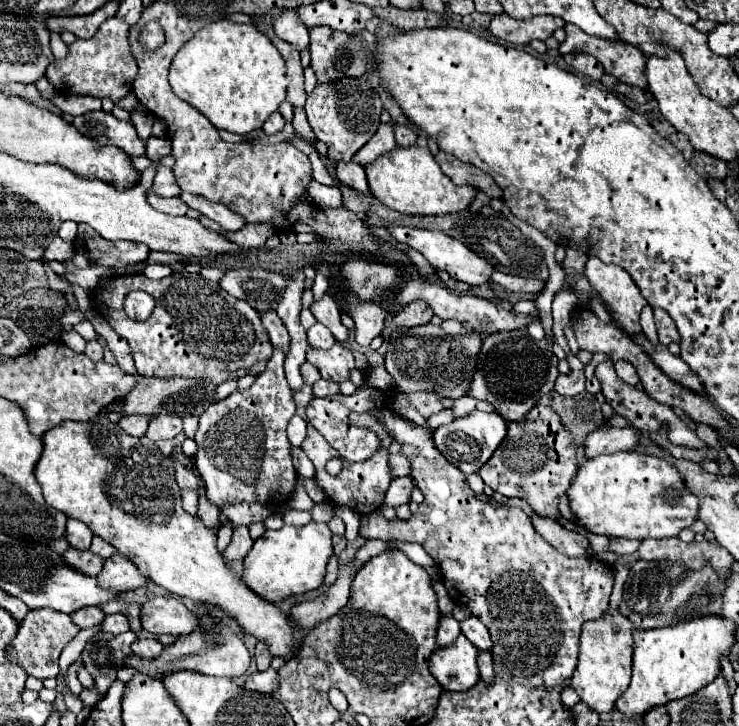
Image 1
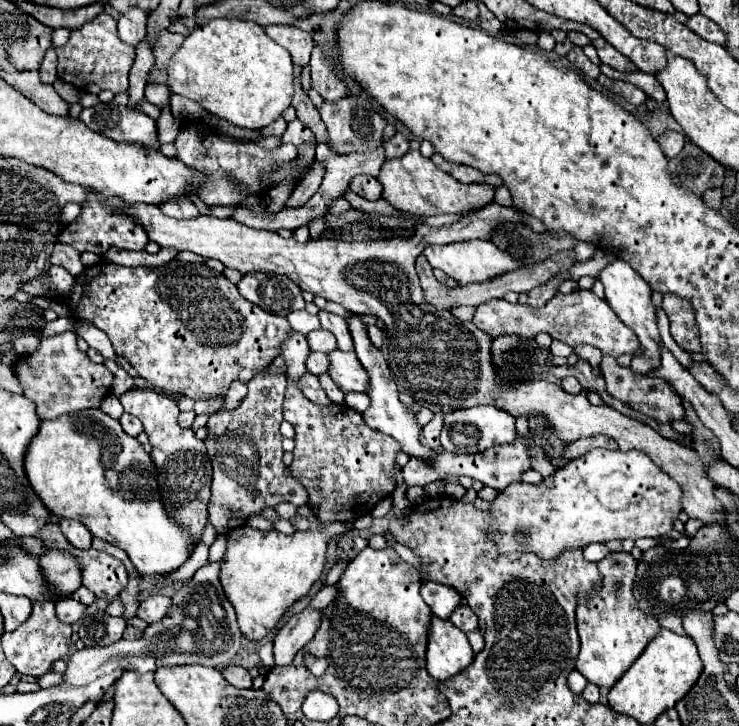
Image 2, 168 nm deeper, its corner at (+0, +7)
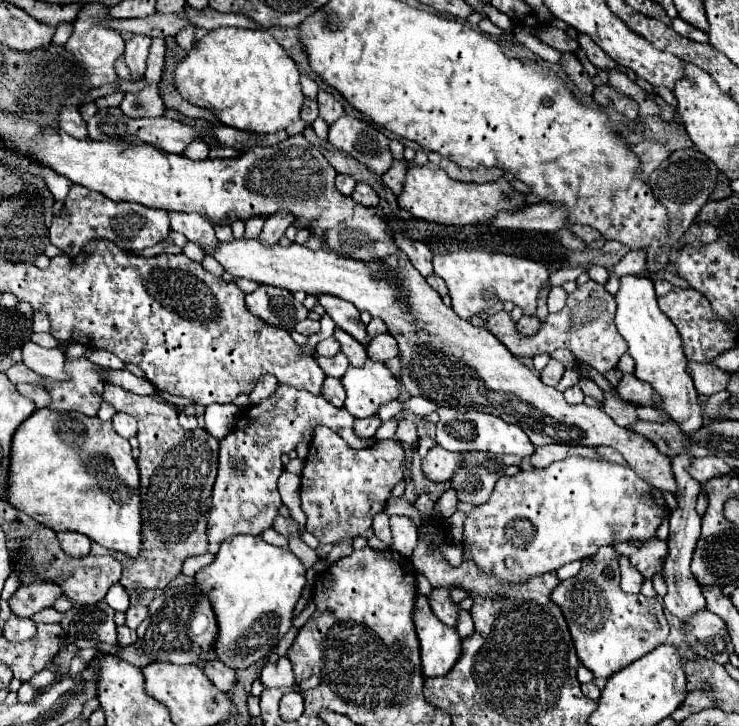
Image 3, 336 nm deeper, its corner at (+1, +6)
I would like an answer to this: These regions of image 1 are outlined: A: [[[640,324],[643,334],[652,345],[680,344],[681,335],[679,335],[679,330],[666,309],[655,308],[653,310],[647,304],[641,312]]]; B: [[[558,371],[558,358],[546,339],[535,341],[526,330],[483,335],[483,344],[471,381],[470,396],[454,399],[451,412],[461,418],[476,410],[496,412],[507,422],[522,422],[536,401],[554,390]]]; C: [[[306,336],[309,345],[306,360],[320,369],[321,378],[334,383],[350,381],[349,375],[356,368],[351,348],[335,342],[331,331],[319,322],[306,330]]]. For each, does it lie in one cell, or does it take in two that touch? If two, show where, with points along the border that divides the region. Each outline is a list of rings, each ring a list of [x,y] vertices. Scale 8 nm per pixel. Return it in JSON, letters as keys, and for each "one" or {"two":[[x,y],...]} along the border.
{"A":{"two":[[654,310],[653,320],[659,344]]},"B":{"two":[[469,396],[486,401],[494,411]]},"C":{"two":[[336,342],[329,349],[316,349],[309,346]]}}

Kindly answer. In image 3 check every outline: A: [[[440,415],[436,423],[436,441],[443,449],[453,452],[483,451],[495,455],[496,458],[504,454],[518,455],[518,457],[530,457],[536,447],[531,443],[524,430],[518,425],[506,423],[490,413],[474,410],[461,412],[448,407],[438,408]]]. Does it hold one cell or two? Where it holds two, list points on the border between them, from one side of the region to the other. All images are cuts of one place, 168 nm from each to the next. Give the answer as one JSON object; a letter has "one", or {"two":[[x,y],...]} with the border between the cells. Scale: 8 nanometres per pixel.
{"A":"one"}

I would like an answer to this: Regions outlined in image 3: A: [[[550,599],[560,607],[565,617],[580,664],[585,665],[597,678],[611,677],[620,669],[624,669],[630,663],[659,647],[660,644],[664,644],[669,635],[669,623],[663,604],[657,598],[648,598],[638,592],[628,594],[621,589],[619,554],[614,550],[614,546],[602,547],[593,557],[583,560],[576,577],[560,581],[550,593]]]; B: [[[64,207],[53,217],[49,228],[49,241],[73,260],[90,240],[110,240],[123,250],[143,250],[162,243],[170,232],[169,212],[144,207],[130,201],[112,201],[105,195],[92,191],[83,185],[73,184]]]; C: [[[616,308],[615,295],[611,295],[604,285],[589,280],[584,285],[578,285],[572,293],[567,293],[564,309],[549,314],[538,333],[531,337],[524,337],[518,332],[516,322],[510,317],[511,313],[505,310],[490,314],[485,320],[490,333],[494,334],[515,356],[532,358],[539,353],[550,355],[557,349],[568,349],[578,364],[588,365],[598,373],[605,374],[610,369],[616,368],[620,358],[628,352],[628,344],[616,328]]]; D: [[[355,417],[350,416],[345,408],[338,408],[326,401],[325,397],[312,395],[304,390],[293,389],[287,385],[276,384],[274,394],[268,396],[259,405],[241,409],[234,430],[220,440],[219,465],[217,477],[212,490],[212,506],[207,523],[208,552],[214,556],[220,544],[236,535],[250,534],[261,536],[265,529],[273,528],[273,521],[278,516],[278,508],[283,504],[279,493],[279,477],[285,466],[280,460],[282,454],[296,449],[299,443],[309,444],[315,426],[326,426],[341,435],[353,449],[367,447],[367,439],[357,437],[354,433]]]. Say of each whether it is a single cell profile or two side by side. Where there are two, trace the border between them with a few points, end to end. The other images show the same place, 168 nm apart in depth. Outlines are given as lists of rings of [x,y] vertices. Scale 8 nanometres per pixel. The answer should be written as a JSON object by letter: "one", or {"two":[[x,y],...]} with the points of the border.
{"A":"one","B":"one","C":"one","D":"one"}

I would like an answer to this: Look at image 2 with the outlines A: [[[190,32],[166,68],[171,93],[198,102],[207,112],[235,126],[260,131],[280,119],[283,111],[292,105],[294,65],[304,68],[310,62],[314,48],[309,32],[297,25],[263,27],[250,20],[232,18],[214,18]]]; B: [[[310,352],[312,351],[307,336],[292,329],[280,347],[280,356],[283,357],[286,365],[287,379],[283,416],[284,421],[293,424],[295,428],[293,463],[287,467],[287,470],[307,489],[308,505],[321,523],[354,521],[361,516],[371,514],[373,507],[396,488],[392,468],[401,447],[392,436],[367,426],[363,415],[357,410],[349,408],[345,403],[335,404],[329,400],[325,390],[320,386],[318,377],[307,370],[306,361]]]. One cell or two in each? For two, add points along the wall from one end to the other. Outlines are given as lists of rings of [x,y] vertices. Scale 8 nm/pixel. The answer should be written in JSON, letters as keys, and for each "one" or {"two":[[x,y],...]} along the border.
{"A":{"two":[[265,27],[264,31],[286,49],[294,64]]},"B":{"two":[[308,371],[299,380],[302,393],[314,403],[323,405],[334,403]]}}

